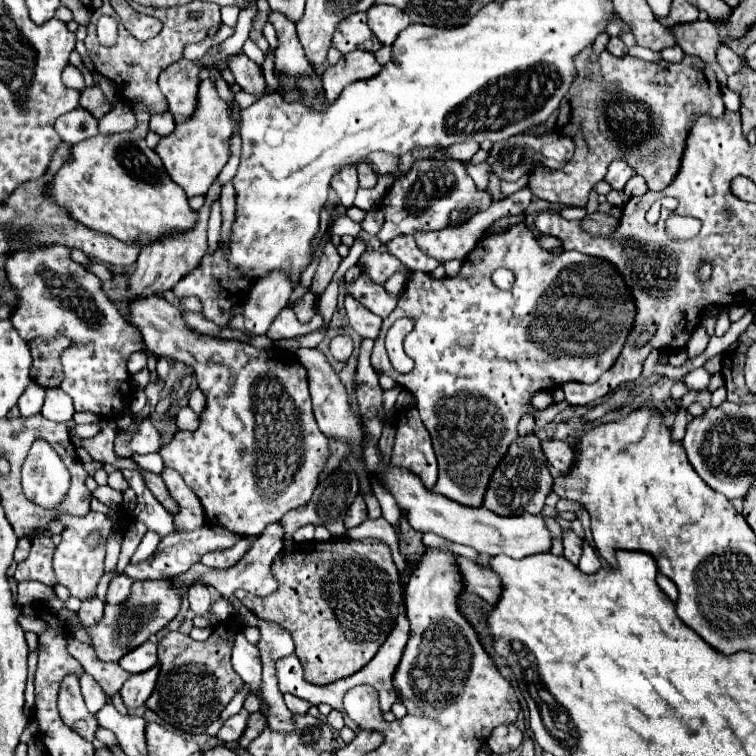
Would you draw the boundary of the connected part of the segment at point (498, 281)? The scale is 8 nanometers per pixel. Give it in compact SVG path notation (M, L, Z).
M499 268L499 270L493 272L493 284L501 290L511 290L513 284L515 284L515 276L507 268Z

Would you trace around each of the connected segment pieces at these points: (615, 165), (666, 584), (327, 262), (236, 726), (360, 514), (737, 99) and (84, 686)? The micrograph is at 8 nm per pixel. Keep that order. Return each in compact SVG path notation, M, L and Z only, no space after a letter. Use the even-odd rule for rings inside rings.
M614 160L609 165L609 170L605 174L605 180L611 184L613 190L623 190L623 186L627 184L627 180L633 176L635 172L631 170L631 166L624 160Z
M659 574L659 576L657 576L657 584L659 584L659 588L669 596L671 602L677 602L677 586L673 584L673 580L669 580L667 576Z
M327 242L325 252L321 256L321 264L319 264L319 268L313 276L313 282L311 282L311 292L313 294L319 296L319 294L325 292L325 288L329 286L329 282L331 282L335 270L339 268L339 264L341 264L341 256L339 256L337 248L331 242Z
M241 710L239 714L231 716L231 718L223 724L223 728L219 730L217 738L219 738L221 742L237 742L237 740L243 736L245 728L247 728L249 716L251 716L251 714L249 714L247 710Z
M359 494L353 504L349 506L347 510L347 516L345 516L345 528L353 528L353 526L359 526L363 520L367 520L367 504L363 500L363 496Z
M723 86L721 94L723 94L723 102L725 102L727 110L739 110L741 108L741 96L739 96L739 92L731 90L729 86Z
M81 672L79 680L81 680L81 694L85 698L85 704L87 704L89 712L95 714L99 708L103 708L103 704L107 702L107 696L105 696L103 688L97 684L97 680L93 680L91 674Z

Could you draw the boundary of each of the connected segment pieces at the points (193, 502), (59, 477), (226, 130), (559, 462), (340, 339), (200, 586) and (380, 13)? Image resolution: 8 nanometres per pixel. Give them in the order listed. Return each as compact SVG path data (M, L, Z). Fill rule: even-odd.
M163 468L161 478L171 494L171 498L179 504L179 512L173 514L175 526L179 530L197 530L205 524L205 512L201 508L201 502L193 496L191 488L183 484L181 474L173 468Z
M37 438L23 464L23 492L45 510L59 512L69 492L69 470L47 440Z
M203 80L199 86L199 106L197 114L191 116L187 122L179 124L169 136L163 136L155 148L169 178L183 188L183 192L191 196L205 194L213 180L219 176L221 168L229 160L229 138L231 132L239 124L239 106L227 104L217 96L217 90L211 80ZM233 114L233 118L231 118Z
M547 438L541 442L543 446L543 454L547 456L549 464L557 470L557 474L563 474L571 464L573 464L573 450L565 440L557 440L557 438Z
M341 334L331 340L331 354L335 360L345 362L351 356L351 352L353 352L353 342L349 334Z
M193 580L193 582L189 584L187 596L189 596L191 610L193 610L197 616L209 616L209 614L211 614L211 600L209 600L207 584Z
M373 4L367 10L367 20L369 20L369 28L383 44L393 44L397 34L403 28L407 28L411 22L405 12L385 4Z

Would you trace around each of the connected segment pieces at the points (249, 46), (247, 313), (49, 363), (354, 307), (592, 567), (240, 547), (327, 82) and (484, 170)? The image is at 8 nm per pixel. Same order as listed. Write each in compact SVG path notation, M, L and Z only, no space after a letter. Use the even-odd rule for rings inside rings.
M247 40L247 42L243 44L243 54L249 56L249 58L251 58L253 62L257 62L259 66L261 66L263 60L265 60L265 54L263 54L263 52L261 52L261 50L251 42L251 40Z
M273 272L265 280L257 280L243 304L245 328L249 334L267 334L271 322L289 304L293 286L283 272Z
M61 336L57 340L41 340L33 338L29 342L29 350L33 354L31 378L43 388L53 388L61 384L61 362L59 352L71 344L69 338Z
M345 296L345 310L353 330L363 338L375 338L381 330L381 318L361 306L353 296Z
M583 540L583 554L579 560L579 570L585 574L591 574L591 572L597 572L599 568L601 568L601 558L597 550L587 540Z
M239 540L233 548L227 548L227 550L213 550L213 552L207 552L201 562L211 566L211 568L229 568L233 566L247 550L251 548L251 544L247 540Z
M353 50L349 54L343 54L337 64L327 66L327 70L323 72L323 86L325 86L323 90L325 90L327 102L333 102L341 94L345 84L351 84L353 80L369 78L379 70L381 66L375 60L373 52Z
M485 162L479 164L479 166L471 166L471 164L467 164L467 170L469 170L471 178L475 180L476 187L479 190L485 190L487 180L489 180L489 166L487 166Z

